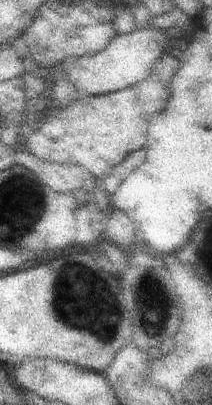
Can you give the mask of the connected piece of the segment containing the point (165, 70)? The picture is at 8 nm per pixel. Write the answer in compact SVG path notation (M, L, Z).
M166 52L144 81L108 95L78 97L70 107L62 108L62 119L68 121L64 139L52 141L42 131L36 131L28 137L29 151L46 161L81 165L94 176L104 179L115 165L133 151L145 147L149 121L168 105L173 92L171 81L180 66L181 61Z

